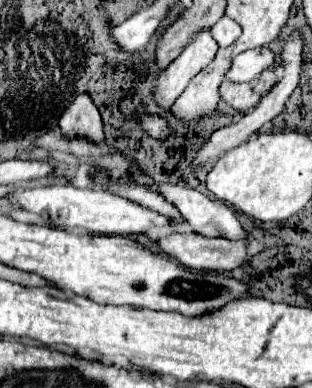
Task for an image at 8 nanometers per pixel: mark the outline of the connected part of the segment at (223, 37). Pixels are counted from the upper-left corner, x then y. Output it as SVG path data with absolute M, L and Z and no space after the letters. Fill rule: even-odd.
M228 16L220 18L220 20L210 28L210 32L212 32L212 36L214 36L214 40L218 42L220 48L232 46L232 44L242 36L242 28L240 28L234 20L230 20Z

